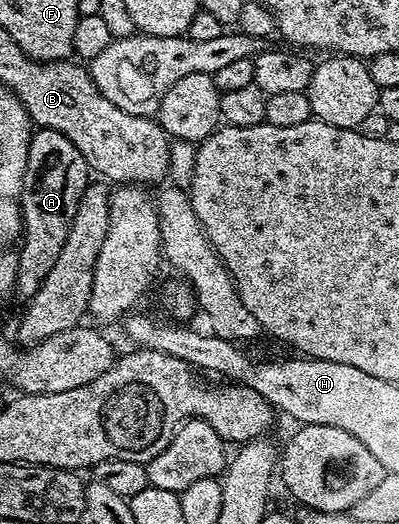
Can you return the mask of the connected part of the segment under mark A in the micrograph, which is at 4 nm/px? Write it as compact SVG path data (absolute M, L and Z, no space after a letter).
M49 128L33 131L26 158L24 188L20 192L22 243L18 248L20 265L16 292L24 298L30 298L40 289L40 283L46 274L50 274L54 262L58 262L58 254L62 254L62 246L66 246L66 238L74 222L78 198L82 198L89 182L89 166L82 154L78 154L78 146L74 146L66 134L58 134L58 130Z

